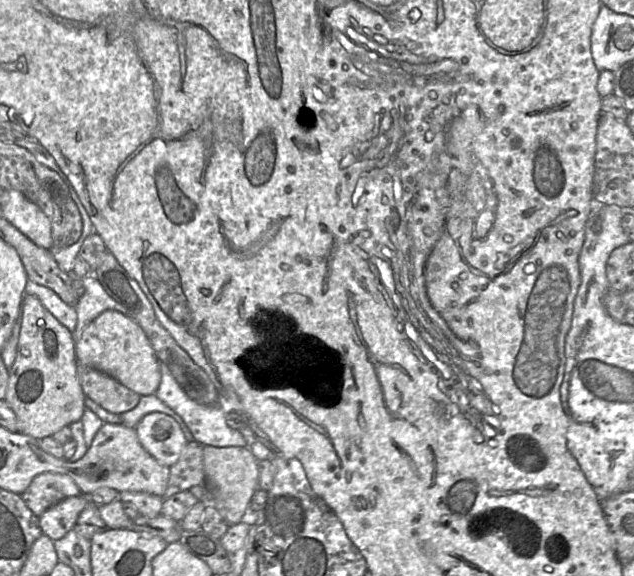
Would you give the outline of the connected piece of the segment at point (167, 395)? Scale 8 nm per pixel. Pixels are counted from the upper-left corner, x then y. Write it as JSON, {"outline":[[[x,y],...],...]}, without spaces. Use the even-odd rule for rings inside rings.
{"outline":[[[159,362],[159,367],[161,372],[161,381],[155,395],[183,419],[191,431],[195,441],[199,442],[203,446],[247,446],[246,439],[243,434],[230,428],[226,424],[225,417],[230,408],[224,402],[219,400],[219,402],[213,406],[205,406],[196,403],[186,395],[164,363]]]}

